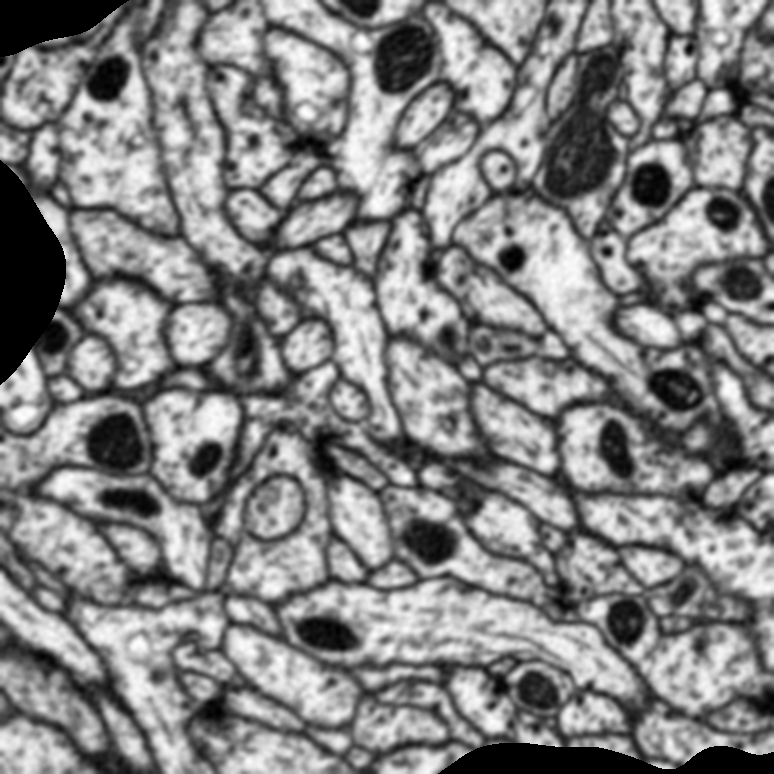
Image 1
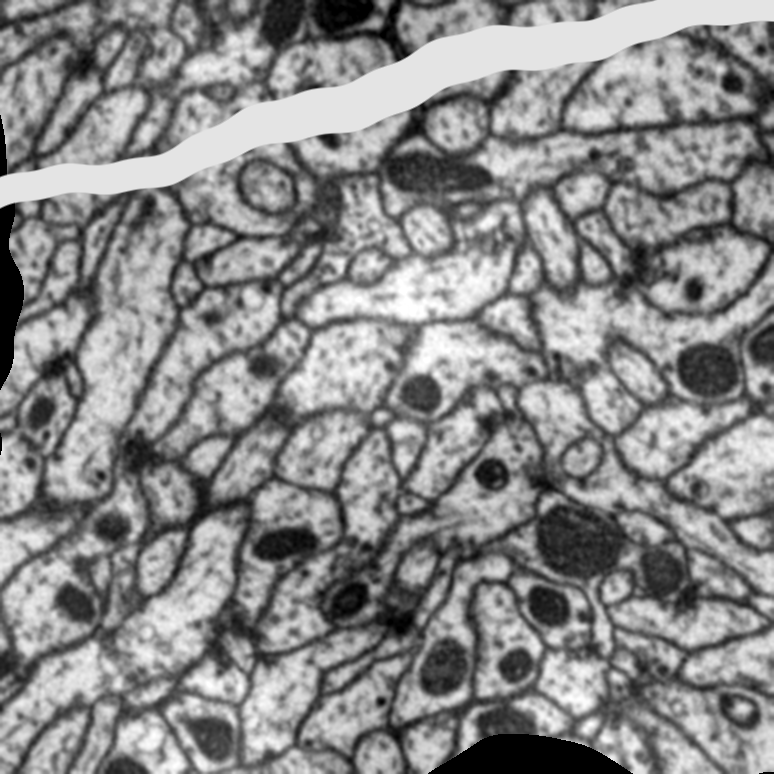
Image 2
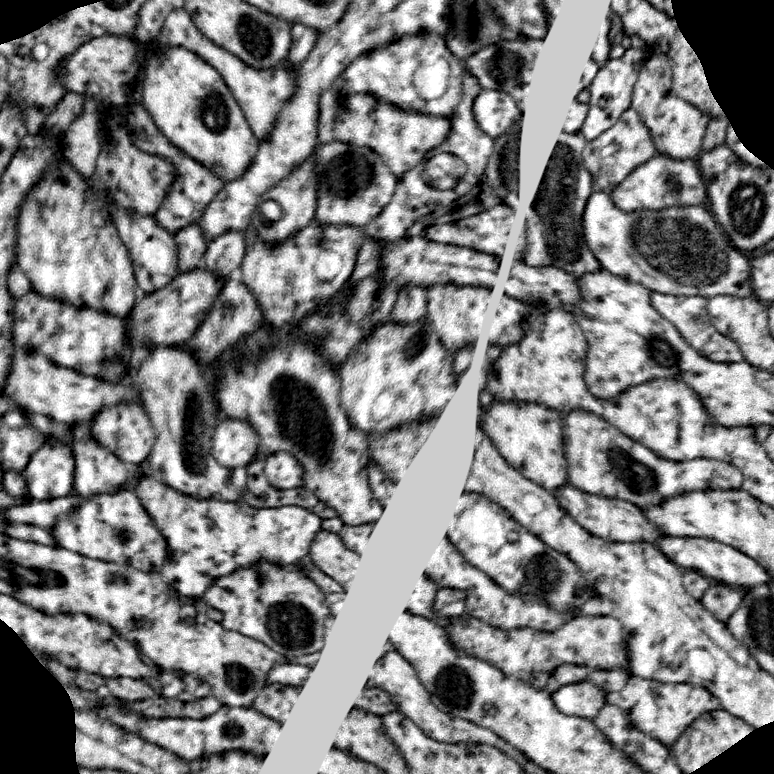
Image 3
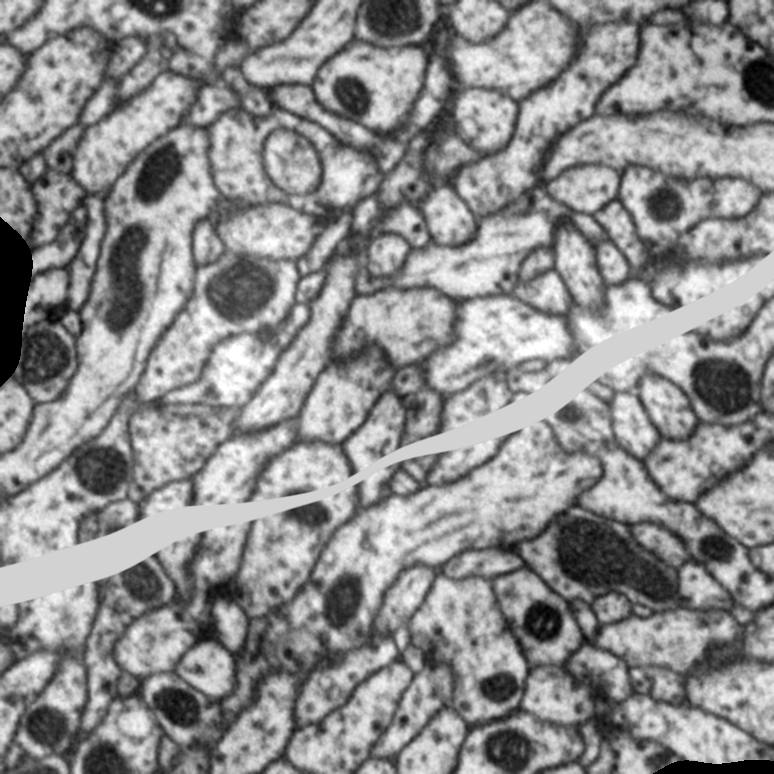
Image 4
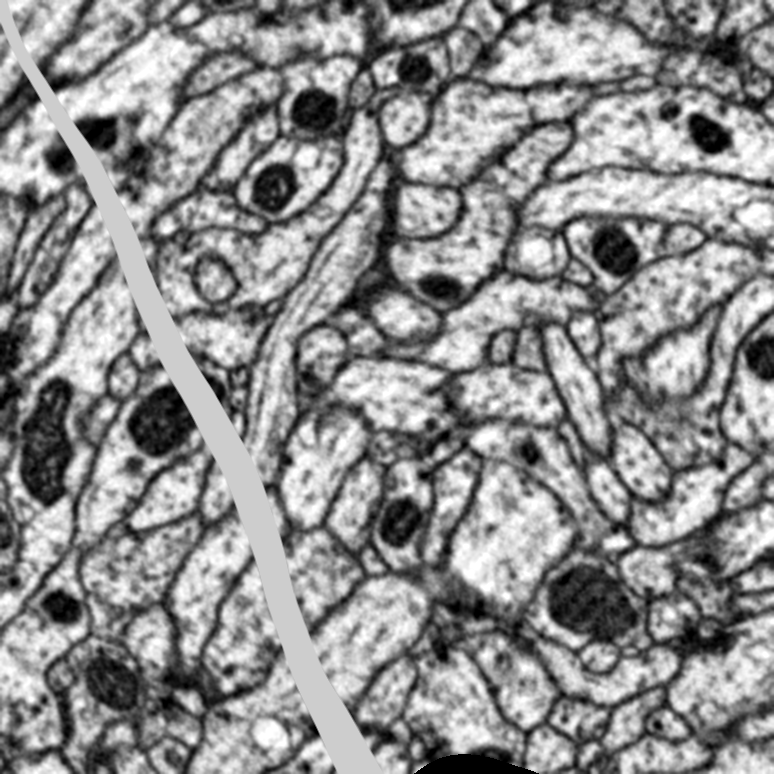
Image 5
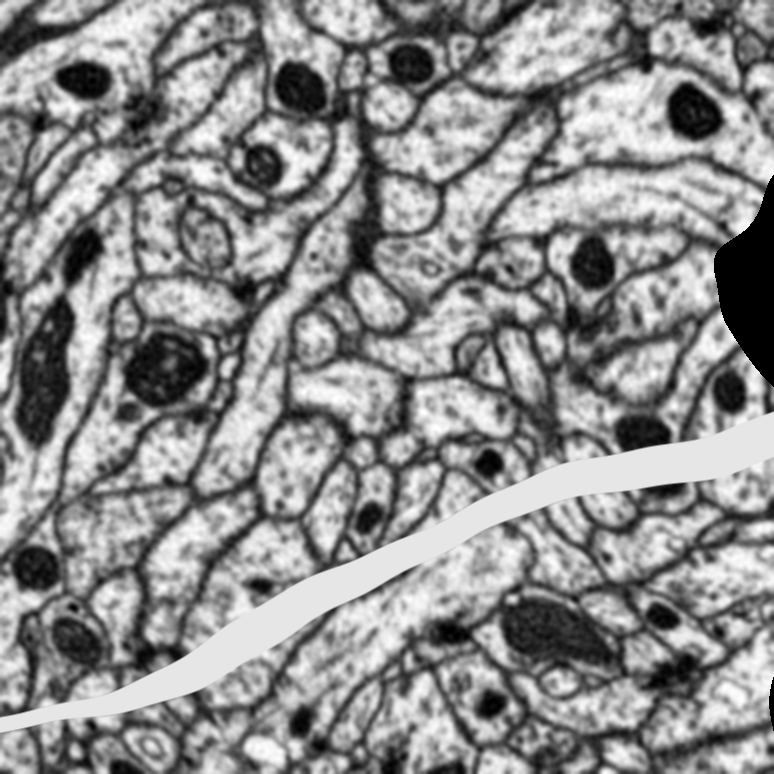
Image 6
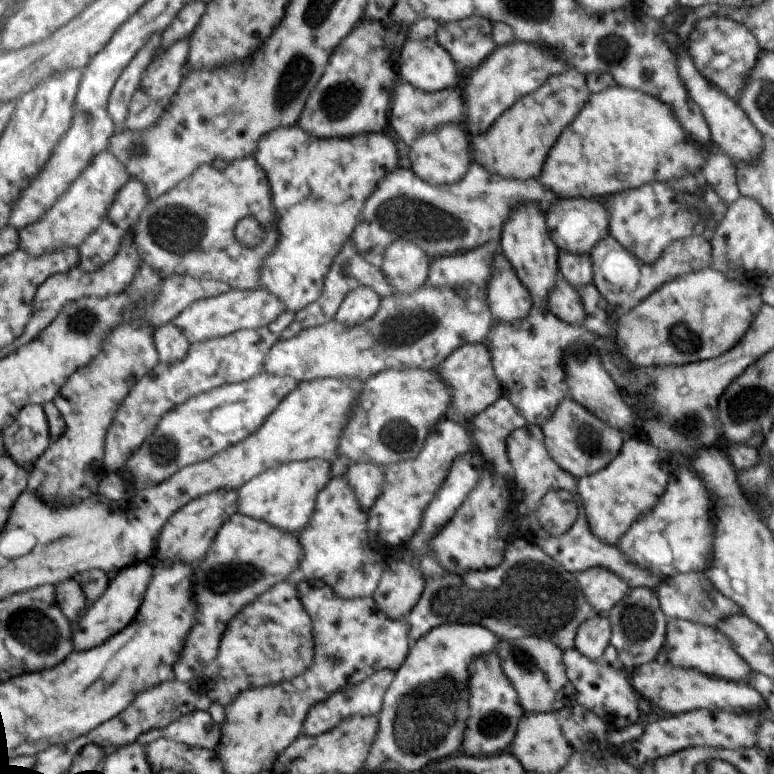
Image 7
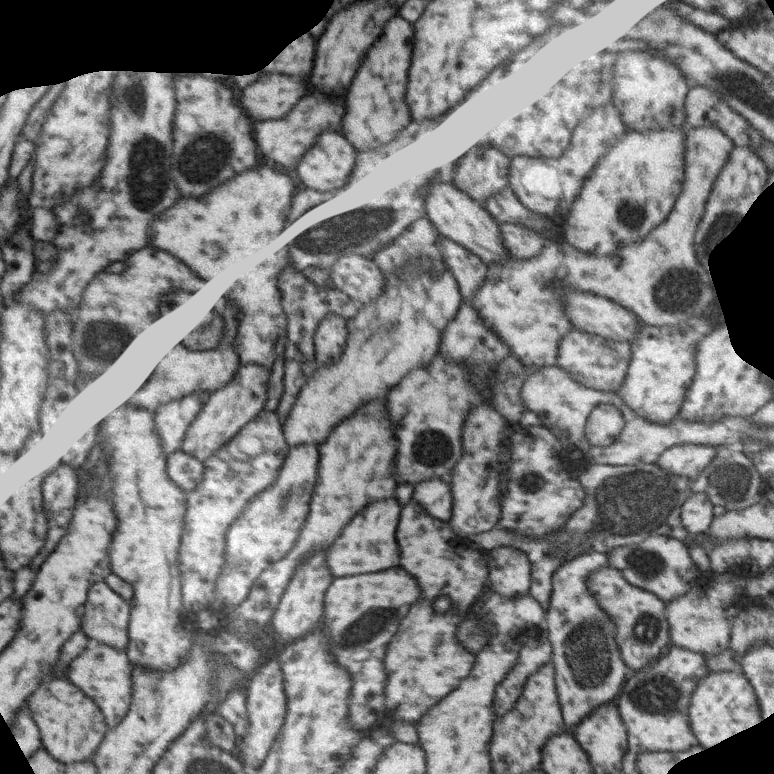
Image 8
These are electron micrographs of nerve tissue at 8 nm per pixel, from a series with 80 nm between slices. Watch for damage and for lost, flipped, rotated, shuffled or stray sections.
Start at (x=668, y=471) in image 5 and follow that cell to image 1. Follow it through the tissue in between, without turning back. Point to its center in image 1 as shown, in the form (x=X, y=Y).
(x=423, y=117)

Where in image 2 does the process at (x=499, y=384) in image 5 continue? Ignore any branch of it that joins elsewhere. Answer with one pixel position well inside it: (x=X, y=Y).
(x=448, y=360)

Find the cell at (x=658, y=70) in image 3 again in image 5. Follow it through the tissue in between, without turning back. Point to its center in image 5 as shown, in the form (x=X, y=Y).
(x=547, y=753)

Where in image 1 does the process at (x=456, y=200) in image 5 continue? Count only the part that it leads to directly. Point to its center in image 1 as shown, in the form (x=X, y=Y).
(x=199, y=330)

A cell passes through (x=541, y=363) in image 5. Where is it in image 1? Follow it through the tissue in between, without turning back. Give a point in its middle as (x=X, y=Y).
(x=367, y=240)

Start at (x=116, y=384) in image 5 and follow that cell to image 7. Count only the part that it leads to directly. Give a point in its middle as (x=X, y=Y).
(x=174, y=346)

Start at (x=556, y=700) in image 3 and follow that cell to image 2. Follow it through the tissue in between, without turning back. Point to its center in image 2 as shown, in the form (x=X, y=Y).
(x=46, y=414)

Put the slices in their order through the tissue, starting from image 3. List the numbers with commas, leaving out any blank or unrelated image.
3, 7, 8, 2, 1, 4, 6, 5

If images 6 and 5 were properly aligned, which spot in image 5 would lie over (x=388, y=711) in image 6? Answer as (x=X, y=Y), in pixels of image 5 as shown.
(x=427, y=685)

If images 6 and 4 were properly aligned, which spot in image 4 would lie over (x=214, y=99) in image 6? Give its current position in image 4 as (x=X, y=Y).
(x=303, y=23)

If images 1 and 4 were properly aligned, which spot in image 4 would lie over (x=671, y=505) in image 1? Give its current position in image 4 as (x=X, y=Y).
(x=227, y=569)

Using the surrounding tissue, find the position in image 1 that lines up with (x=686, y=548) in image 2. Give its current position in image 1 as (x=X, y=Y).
(x=577, y=50)

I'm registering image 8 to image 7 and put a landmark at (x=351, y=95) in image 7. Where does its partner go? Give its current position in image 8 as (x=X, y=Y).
(x=211, y=155)

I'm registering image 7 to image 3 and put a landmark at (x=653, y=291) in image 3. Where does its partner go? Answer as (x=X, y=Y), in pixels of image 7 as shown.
(x=396, y=672)

